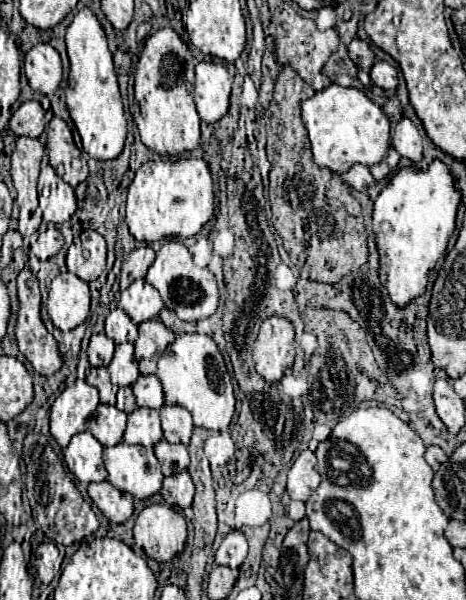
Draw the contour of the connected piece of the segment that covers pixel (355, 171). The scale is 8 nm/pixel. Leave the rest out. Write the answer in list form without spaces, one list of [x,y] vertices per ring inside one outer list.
[[[359,163],[353,165],[347,173],[343,173],[341,179],[347,185],[351,185],[353,189],[357,189],[357,191],[363,191],[363,189],[367,189],[367,187],[371,187],[375,183],[373,175],[369,173],[369,167],[367,165],[359,165]]]

